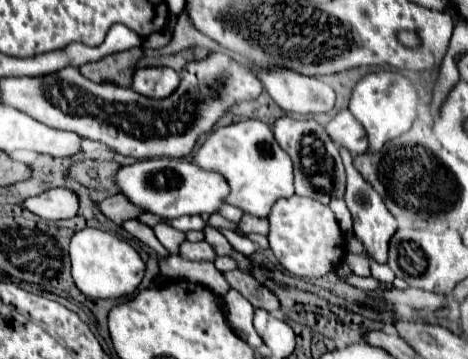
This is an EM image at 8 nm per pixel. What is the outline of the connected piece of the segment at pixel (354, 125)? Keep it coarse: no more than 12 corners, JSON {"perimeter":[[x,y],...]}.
{"perimeter":[[349,110],[333,116],[325,130],[353,156],[367,152],[363,126]]}

